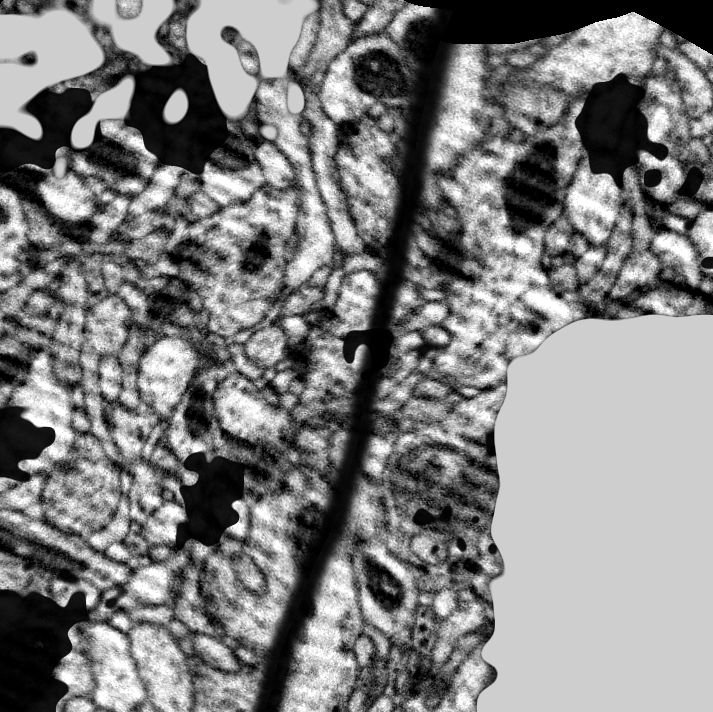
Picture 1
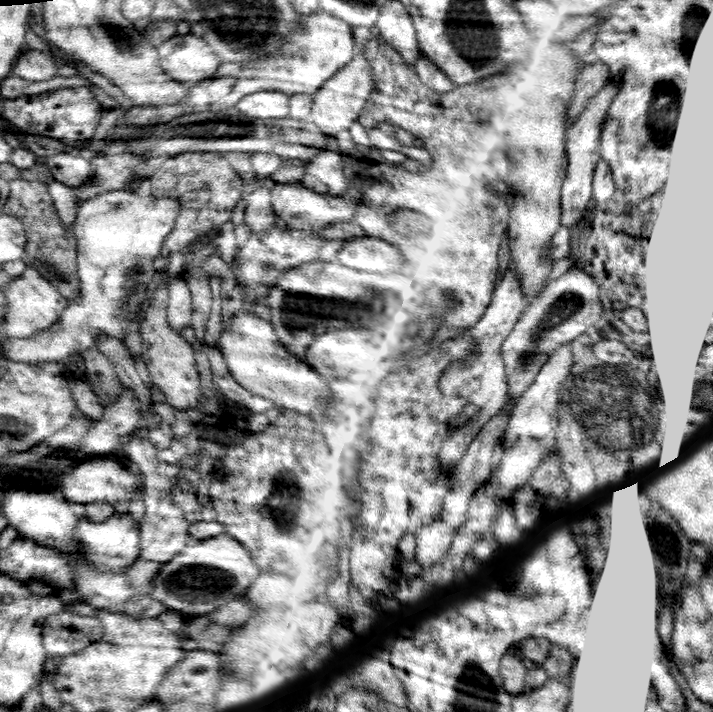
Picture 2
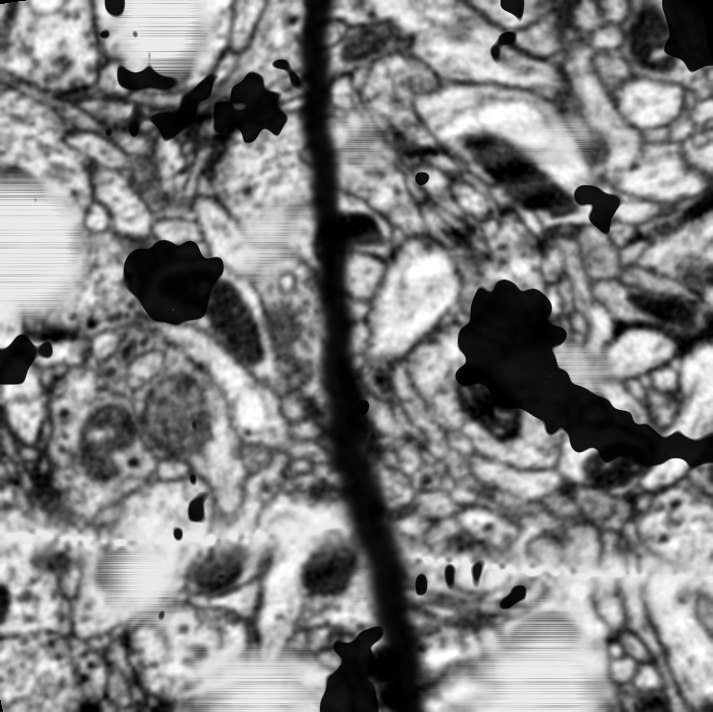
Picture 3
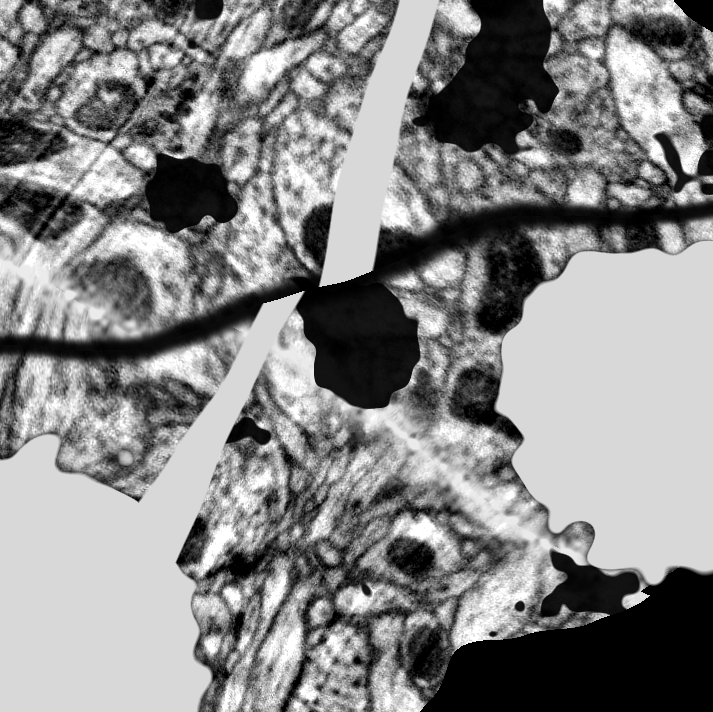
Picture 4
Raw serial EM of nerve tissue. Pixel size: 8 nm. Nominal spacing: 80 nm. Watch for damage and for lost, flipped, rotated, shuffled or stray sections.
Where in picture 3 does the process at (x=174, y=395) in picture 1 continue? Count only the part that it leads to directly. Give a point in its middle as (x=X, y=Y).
(x=426, y=279)

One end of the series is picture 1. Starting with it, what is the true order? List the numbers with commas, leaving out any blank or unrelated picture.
1, 2, 3, 4

